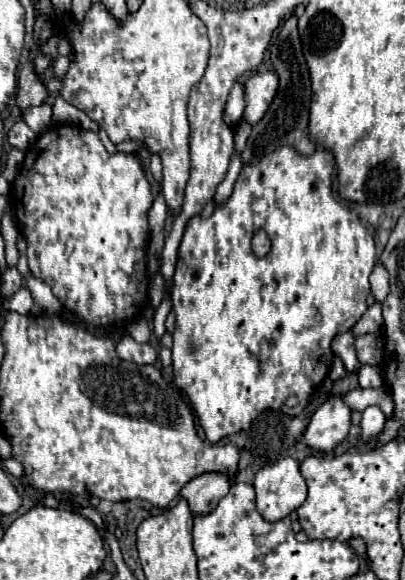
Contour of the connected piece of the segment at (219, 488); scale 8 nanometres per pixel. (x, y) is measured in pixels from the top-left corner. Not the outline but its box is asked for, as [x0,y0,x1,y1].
[179,472,235,514]

